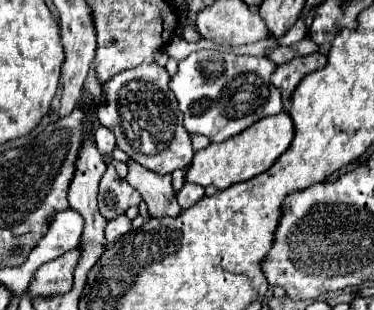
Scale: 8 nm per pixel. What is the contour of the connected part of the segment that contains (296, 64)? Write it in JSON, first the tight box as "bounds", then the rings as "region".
{"bounds":[271,51,327,103],"region":[[[321,51],[305,55],[305,57],[295,57],[289,63],[283,63],[275,69],[275,73],[271,75],[271,83],[281,91],[283,101],[287,103],[295,91],[295,87],[301,83],[301,79],[313,71],[319,71],[327,65],[327,55],[323,55]]]}

